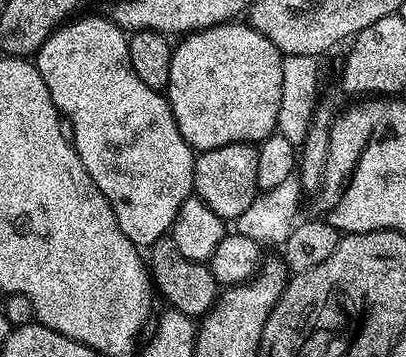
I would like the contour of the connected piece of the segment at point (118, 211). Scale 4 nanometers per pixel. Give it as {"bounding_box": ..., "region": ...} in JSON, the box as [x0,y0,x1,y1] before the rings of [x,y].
{"bounding_box":[33,18,196,249],"region":[[[110,18],[79,19],[66,22],[39,46],[33,56],[60,116],[73,125],[72,144],[81,157],[81,165],[93,177],[97,189],[105,193],[121,233],[140,249],[150,249],[170,232],[177,209],[192,198],[195,189],[196,152],[181,137],[171,105],[163,91],[154,91],[133,73],[129,61],[128,36]]]}

